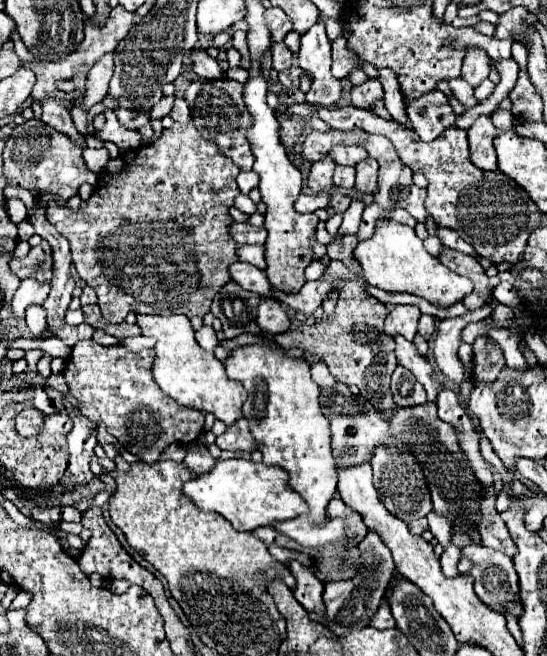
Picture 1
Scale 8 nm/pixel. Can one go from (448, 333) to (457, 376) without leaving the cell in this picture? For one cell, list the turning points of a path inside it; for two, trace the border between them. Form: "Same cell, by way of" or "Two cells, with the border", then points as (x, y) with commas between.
Same cell, by way of (447, 355)

